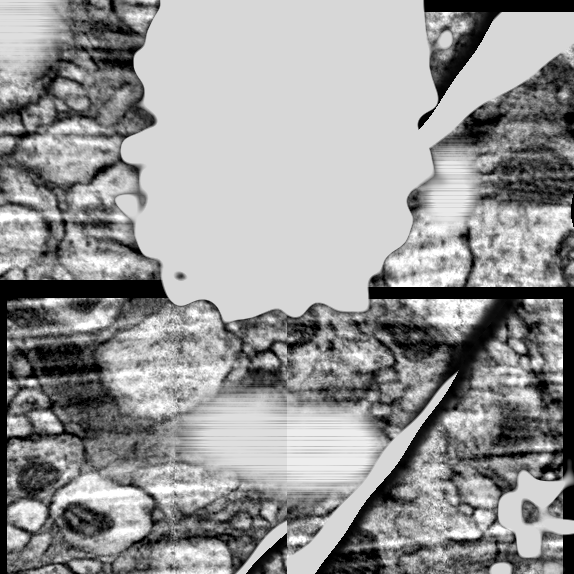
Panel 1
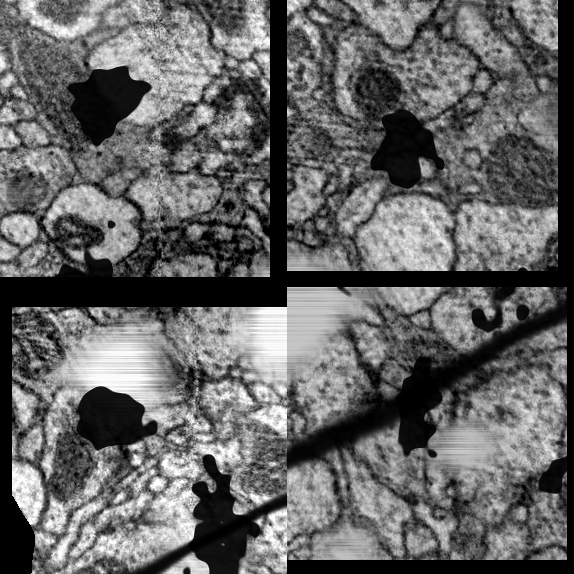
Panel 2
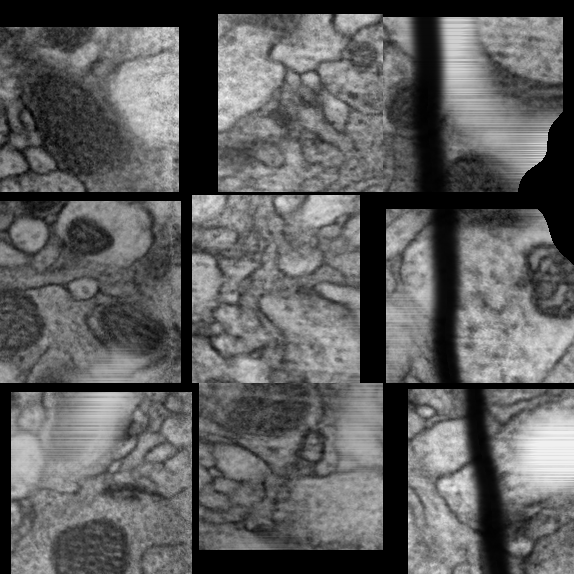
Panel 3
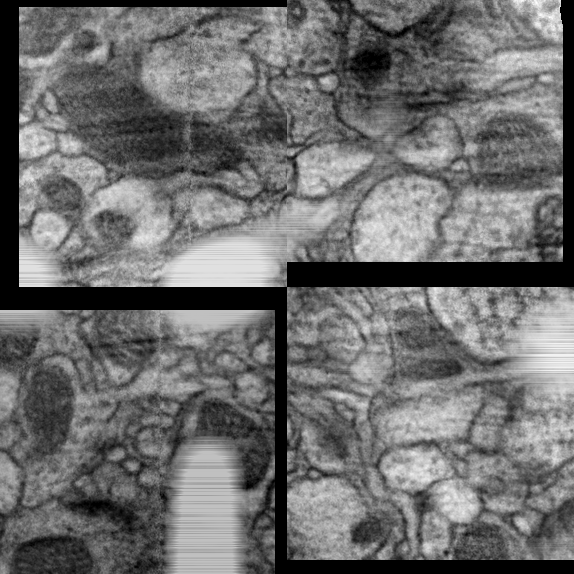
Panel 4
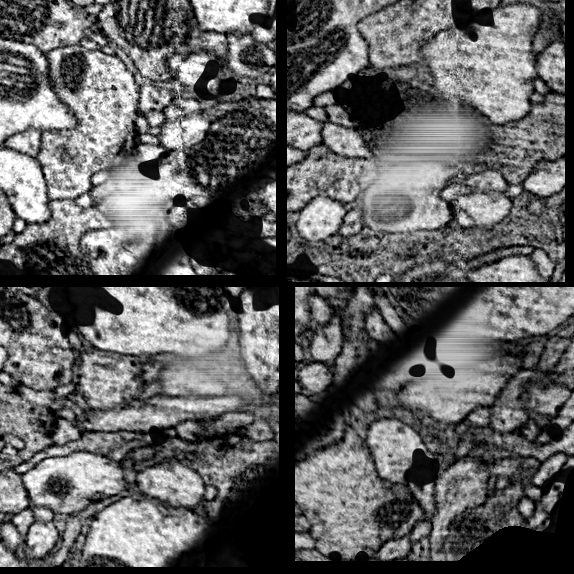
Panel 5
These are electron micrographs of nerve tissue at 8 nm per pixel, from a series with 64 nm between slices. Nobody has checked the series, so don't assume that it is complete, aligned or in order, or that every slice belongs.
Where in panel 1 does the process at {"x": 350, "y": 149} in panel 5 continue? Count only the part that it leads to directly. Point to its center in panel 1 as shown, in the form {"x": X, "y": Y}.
{"x": 46, "y": 423}

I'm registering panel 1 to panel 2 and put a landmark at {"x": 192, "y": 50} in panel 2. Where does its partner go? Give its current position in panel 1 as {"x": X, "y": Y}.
{"x": 209, "y": 342}

